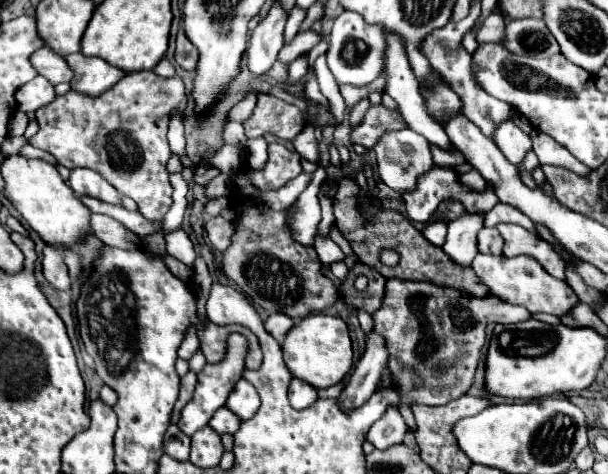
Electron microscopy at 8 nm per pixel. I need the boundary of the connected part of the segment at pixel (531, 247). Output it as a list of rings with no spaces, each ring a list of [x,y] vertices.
[[[502,223],[498,227],[502,239],[504,239],[504,247],[502,247],[502,255],[504,257],[518,257],[518,255],[530,255],[532,259],[536,259],[550,275],[556,275],[558,279],[566,279],[564,277],[564,269],[566,263],[562,261],[562,257],[544,241],[540,239],[536,233],[530,233],[518,225],[508,225]]]

